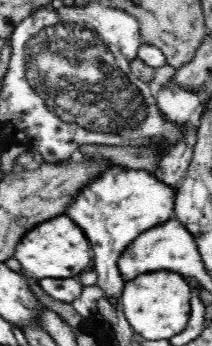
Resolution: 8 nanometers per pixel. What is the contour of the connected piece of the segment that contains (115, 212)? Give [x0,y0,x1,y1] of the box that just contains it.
[66,164,176,309]

